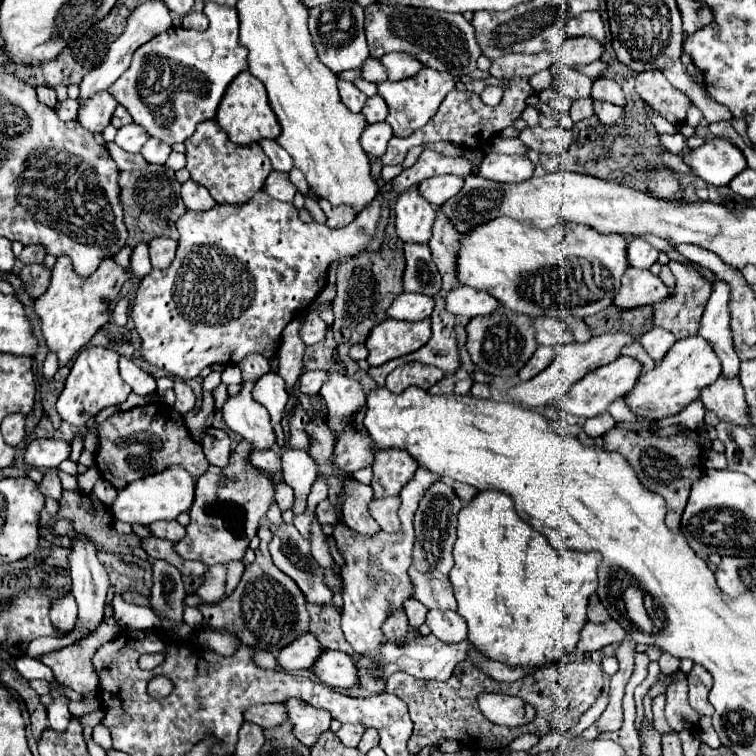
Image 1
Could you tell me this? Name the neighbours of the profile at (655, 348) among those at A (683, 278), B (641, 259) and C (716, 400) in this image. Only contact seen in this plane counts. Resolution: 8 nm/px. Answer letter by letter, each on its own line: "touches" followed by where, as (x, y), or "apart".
A: touches (667, 330)
B: apart
C: apart

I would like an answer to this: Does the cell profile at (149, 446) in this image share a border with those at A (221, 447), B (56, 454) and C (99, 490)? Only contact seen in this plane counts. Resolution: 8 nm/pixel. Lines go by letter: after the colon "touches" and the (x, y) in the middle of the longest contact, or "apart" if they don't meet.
A: touches (204, 455)
B: apart
C: touches (109, 483)

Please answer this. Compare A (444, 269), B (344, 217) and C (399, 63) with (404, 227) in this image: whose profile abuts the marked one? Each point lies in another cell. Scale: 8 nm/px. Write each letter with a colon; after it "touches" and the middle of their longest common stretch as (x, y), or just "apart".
A: touches (433, 225)
B: apart
C: apart

